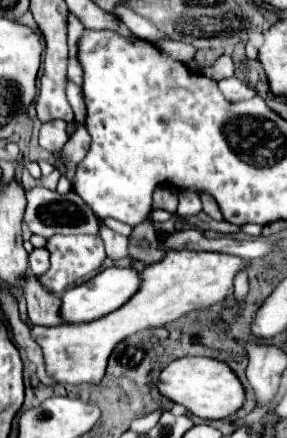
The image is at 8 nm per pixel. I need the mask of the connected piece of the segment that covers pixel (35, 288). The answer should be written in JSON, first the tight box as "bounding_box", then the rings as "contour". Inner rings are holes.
{"bounding_box":[25,279,67,327],"contour":[[[37,279],[25,281],[25,299],[27,299],[27,313],[33,325],[43,325],[43,327],[57,327],[65,325],[67,321],[61,317],[61,299],[57,299],[51,293],[45,293],[41,285],[37,285]]]}

